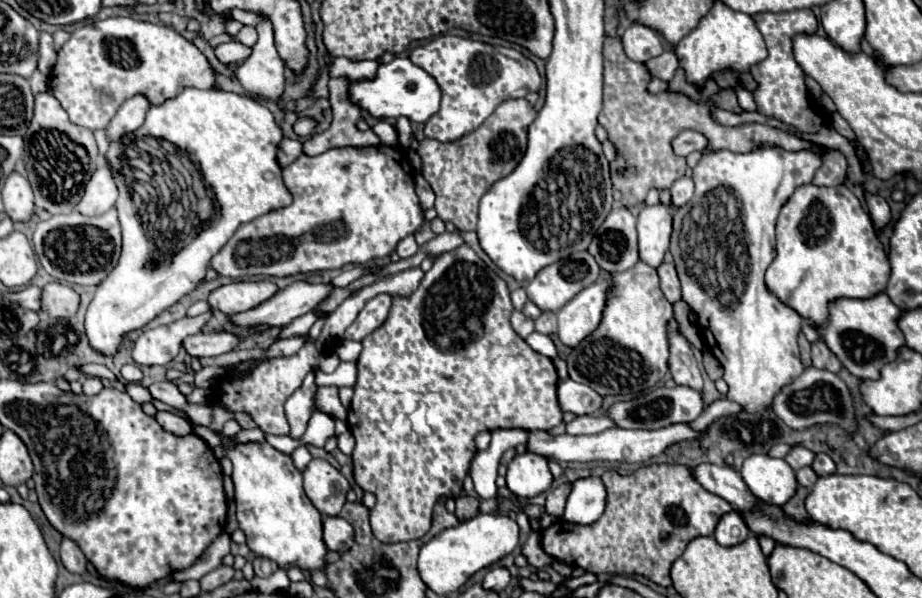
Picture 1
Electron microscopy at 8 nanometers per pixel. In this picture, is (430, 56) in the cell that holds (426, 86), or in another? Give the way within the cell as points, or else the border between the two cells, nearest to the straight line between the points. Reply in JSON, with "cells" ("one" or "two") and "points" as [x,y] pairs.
{"cells":"two","points":[[406,55],[415,66],[423,68],[425,72],[428,72],[435,78],[442,92],[440,110],[422,125]]}

